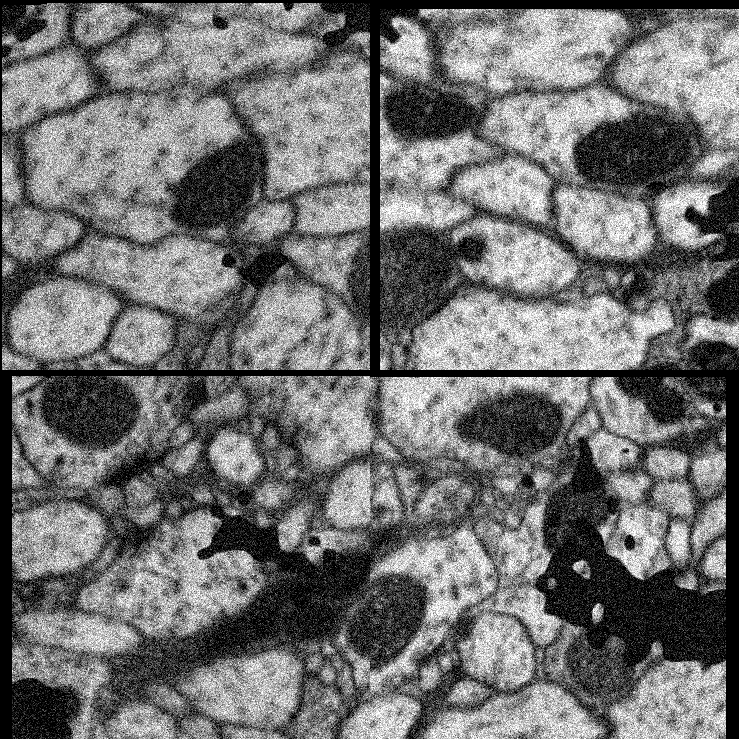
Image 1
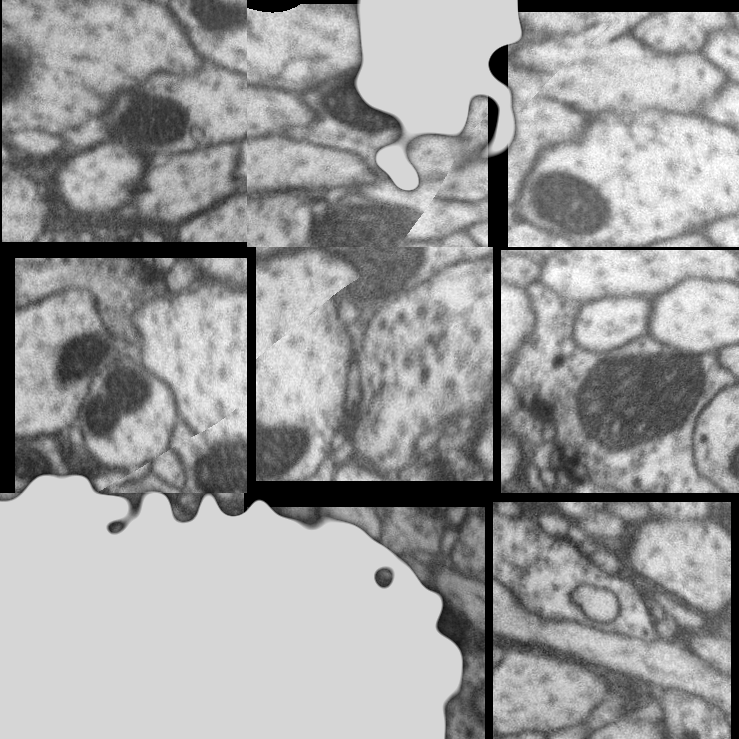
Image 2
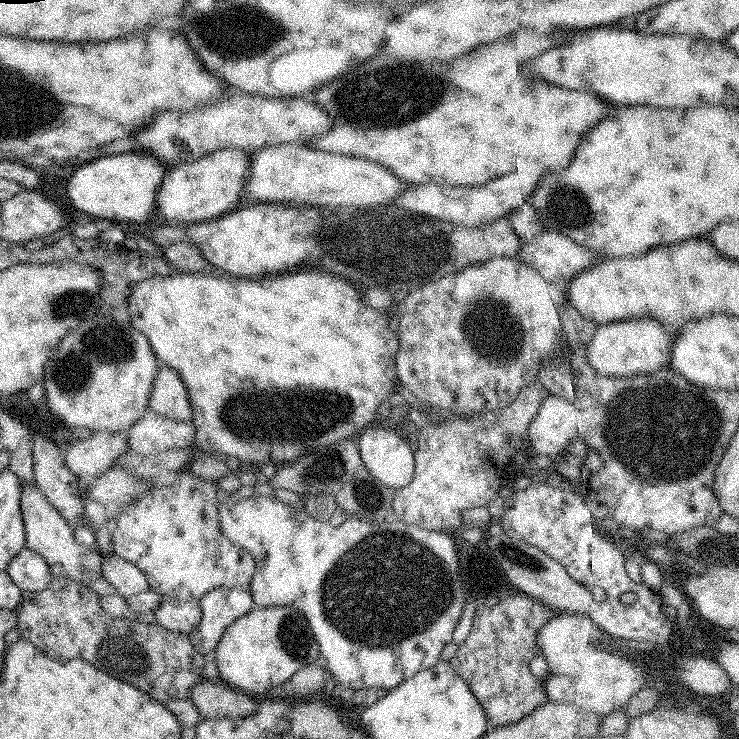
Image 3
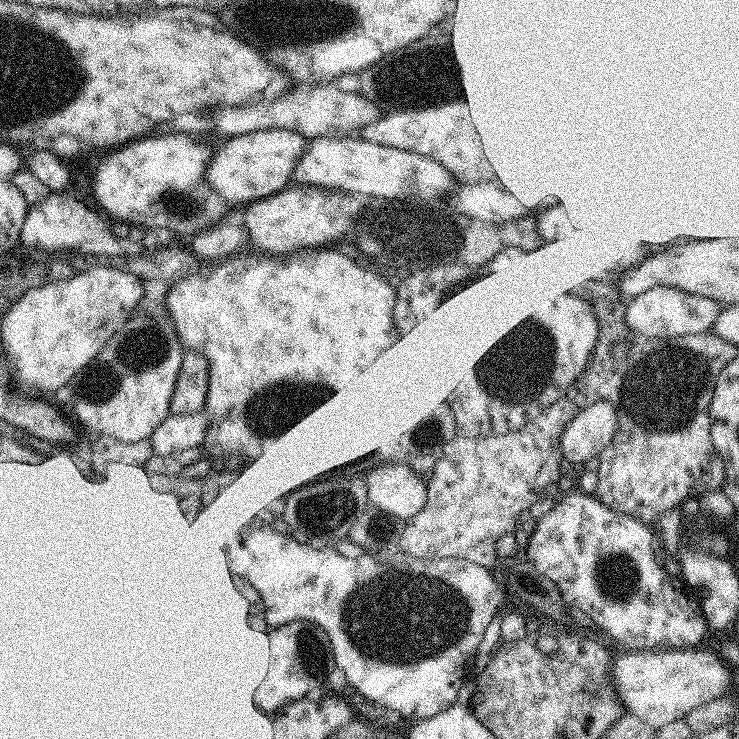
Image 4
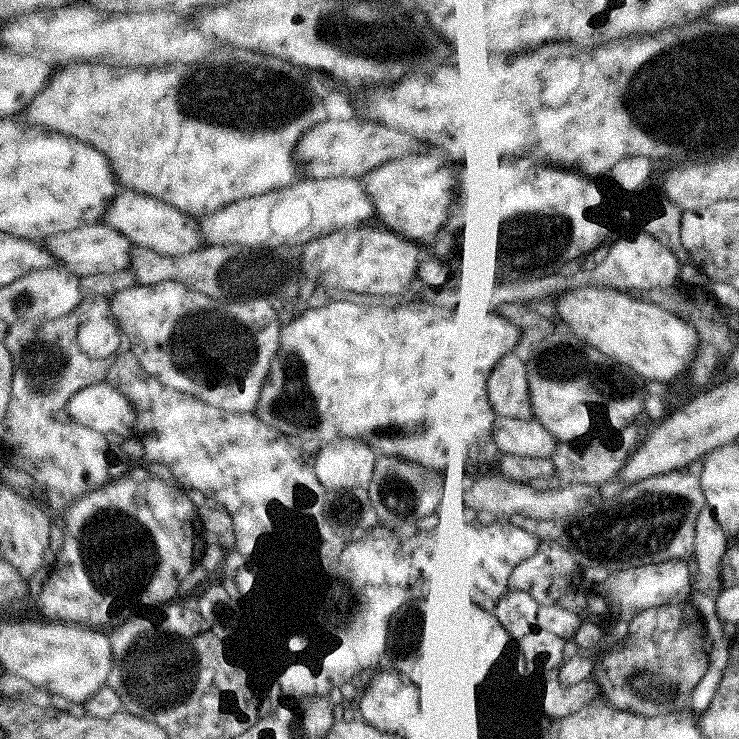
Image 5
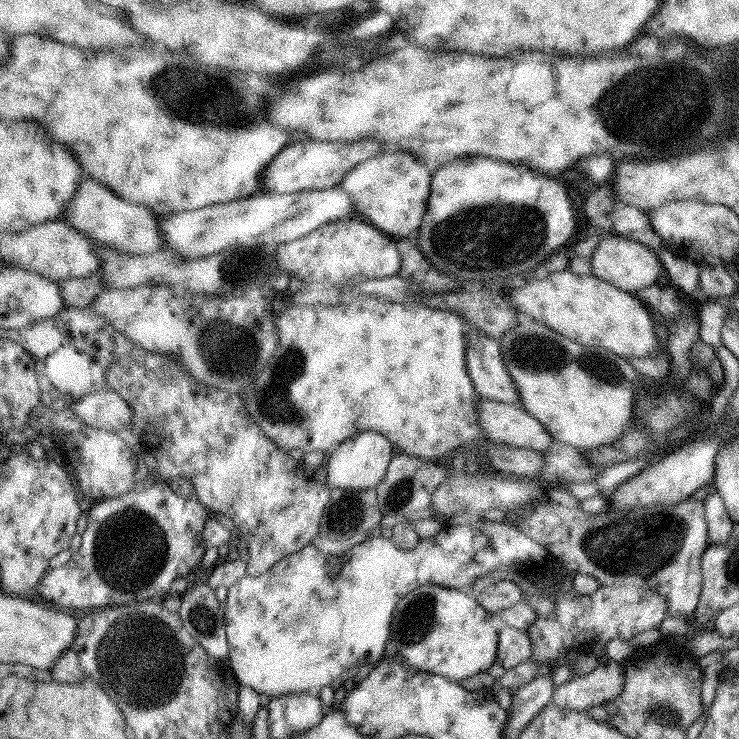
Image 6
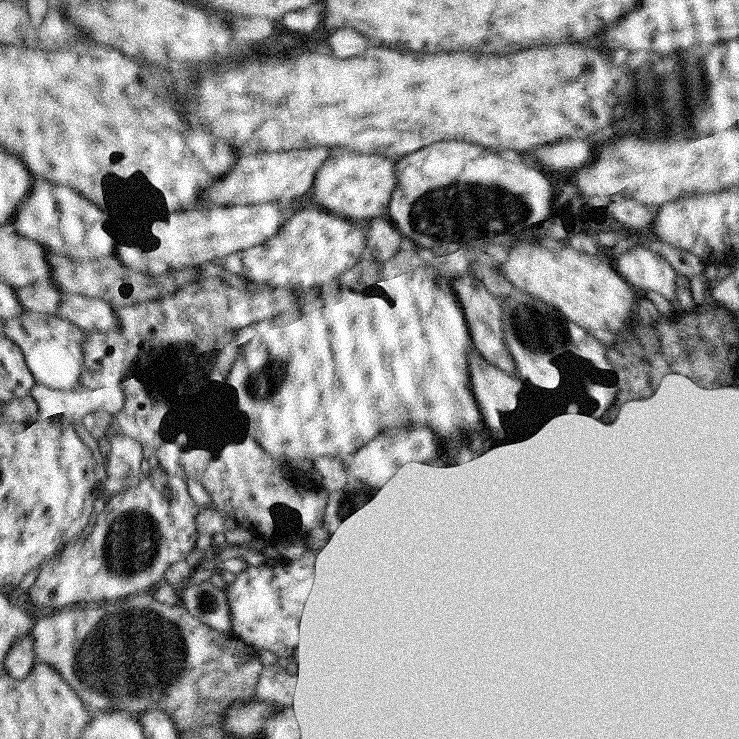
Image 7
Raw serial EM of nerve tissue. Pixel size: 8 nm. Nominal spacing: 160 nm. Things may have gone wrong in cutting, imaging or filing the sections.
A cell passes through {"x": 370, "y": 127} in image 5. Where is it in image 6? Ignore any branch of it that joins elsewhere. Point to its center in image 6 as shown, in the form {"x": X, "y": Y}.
{"x": 309, "y": 166}

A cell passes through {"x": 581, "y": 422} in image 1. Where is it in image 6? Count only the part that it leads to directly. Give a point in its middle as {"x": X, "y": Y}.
{"x": 491, "y": 381}

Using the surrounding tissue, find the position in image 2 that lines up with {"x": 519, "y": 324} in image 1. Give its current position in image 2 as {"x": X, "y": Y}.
{"x": 242, "y": 318}

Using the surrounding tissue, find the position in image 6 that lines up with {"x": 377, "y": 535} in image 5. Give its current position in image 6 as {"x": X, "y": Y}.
{"x": 391, "y": 535}

